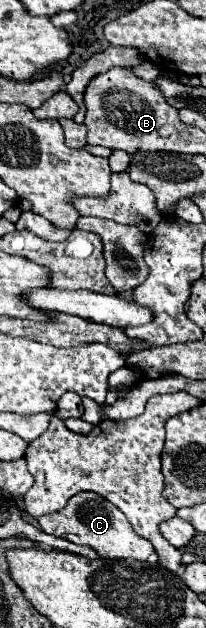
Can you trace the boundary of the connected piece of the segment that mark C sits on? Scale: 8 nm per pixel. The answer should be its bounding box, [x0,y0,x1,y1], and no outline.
[38,493,154,561]

